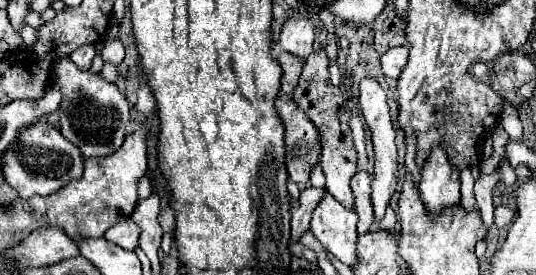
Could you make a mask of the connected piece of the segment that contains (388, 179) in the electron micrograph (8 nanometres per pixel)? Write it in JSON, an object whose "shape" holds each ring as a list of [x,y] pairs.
{"shape":[[[365,78],[361,84],[361,90],[359,90],[359,108],[363,112],[363,118],[373,134],[373,148],[375,148],[375,178],[373,178],[373,194],[371,194],[371,200],[373,200],[373,214],[375,214],[375,222],[379,222],[383,216],[385,216],[385,208],[389,206],[389,200],[397,188],[397,182],[399,182],[399,172],[397,172],[397,144],[395,144],[395,128],[391,124],[391,114],[389,114],[389,104],[387,104],[387,98],[385,98],[385,92],[383,88],[379,86],[377,80],[371,80],[371,78]]]}

